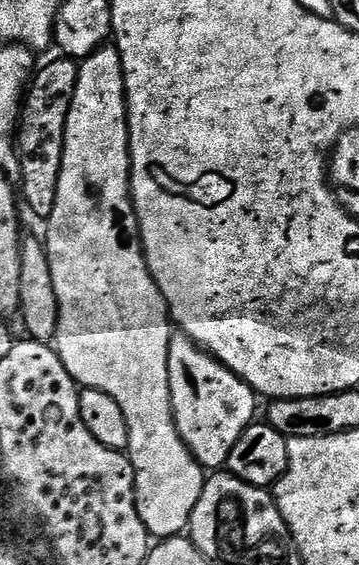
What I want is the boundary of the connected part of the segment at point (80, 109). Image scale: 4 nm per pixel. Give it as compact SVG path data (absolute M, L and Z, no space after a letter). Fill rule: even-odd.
M107 45L96 53L92 53L88 58L81 60L78 68L76 93L72 97L72 105L64 133L64 153L62 154L60 181L56 189L56 205L52 209L45 227L44 263L48 268L49 286L50 283L54 286L54 299L58 302L56 322L52 327L52 346L57 351L60 361L64 361L64 369L68 369L68 373L79 388L91 387L92 389L100 389L100 393L108 393L108 397L112 397L116 401L116 405L120 405L120 409L124 412L124 421L128 421L128 429L130 430L128 454L130 464L134 466L136 473L136 485L134 486L136 513L140 513L140 521L144 521L148 533L158 541L181 536L190 526L192 509L196 509L196 501L200 501L200 493L204 489L208 475L194 460L188 445L184 445L184 441L176 429L176 421L172 413L172 397L168 385L168 345L172 334L172 320L164 297L160 293L152 273L148 270L148 261L142 252L142 240L138 237L138 218L130 196L130 130L126 120L126 82L122 76L122 58L117 46Z

